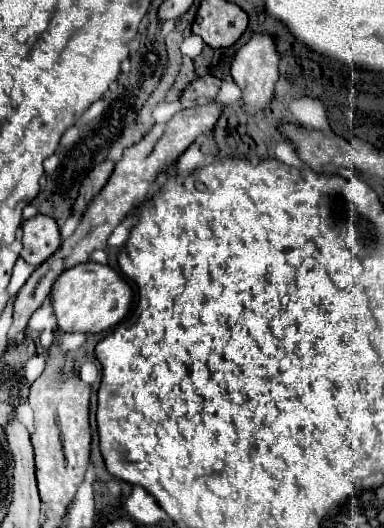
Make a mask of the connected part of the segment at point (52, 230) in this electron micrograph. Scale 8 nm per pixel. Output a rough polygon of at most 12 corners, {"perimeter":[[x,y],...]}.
{"perimeter":[[52,217],[22,223],[20,257],[44,263],[60,245]]}

